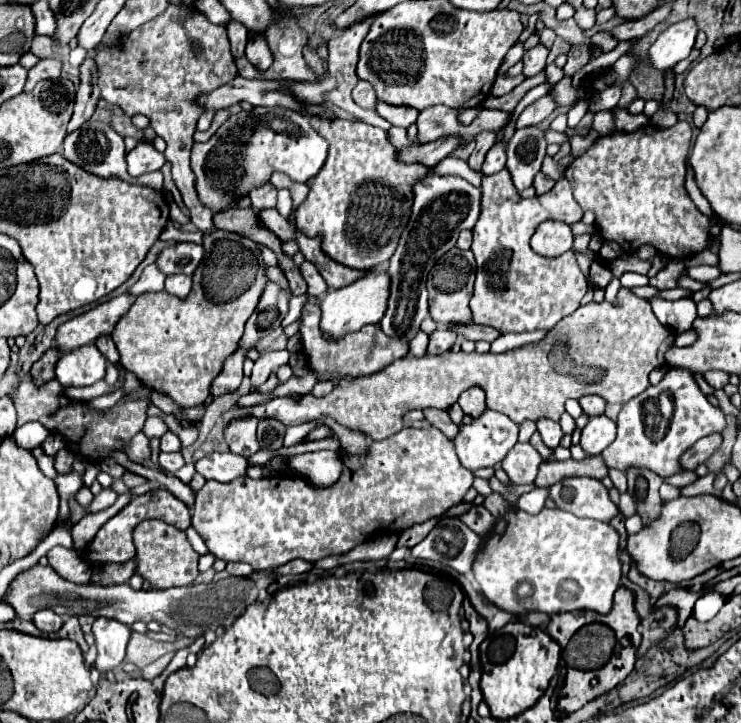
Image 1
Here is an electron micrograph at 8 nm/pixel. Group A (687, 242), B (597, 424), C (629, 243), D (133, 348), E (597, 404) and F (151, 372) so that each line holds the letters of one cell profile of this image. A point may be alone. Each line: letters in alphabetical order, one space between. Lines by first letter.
A C
B
D F
E

